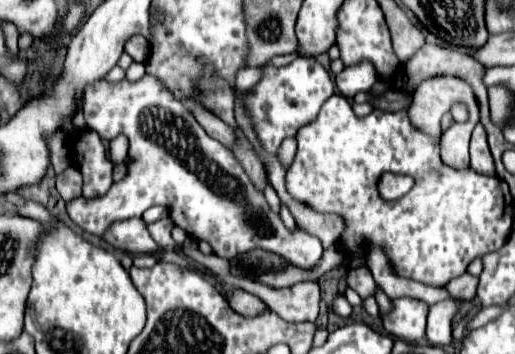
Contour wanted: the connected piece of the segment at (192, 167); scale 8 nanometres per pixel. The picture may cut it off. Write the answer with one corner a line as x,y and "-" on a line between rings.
146,74
134,84
130,84
128,80
122,80
120,84
108,84
100,80
98,84
94,84
84,100
84,118
88,128
96,130
104,140
112,140
114,136
124,134
130,140
128,154
134,158
134,162
130,164
126,178
122,182
114,182
108,194
96,198
80,196
66,204
70,218
82,230
104,236
114,222
140,218
150,206
166,206
178,226
186,228
192,238
208,242
220,258
232,258
240,252
260,248
282,256
296,268
312,268
320,260
322,242
298,226
294,230
288,230
282,218
270,208
264,194
254,188
250,176
232,156
232,152
218,140
210,138
196,122
196,118
154,76

